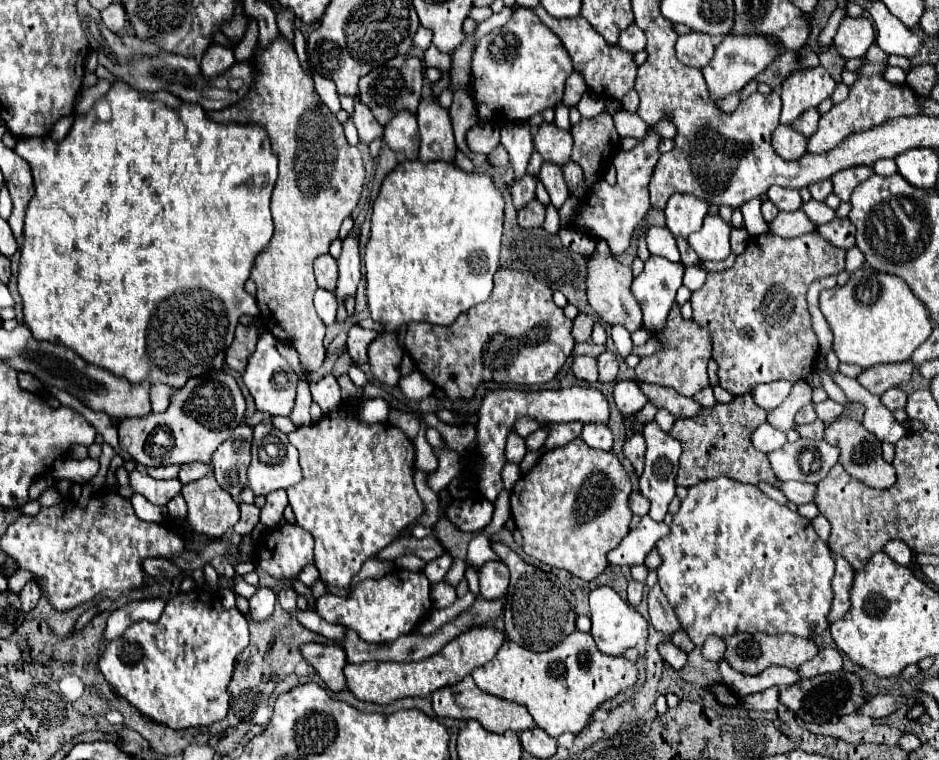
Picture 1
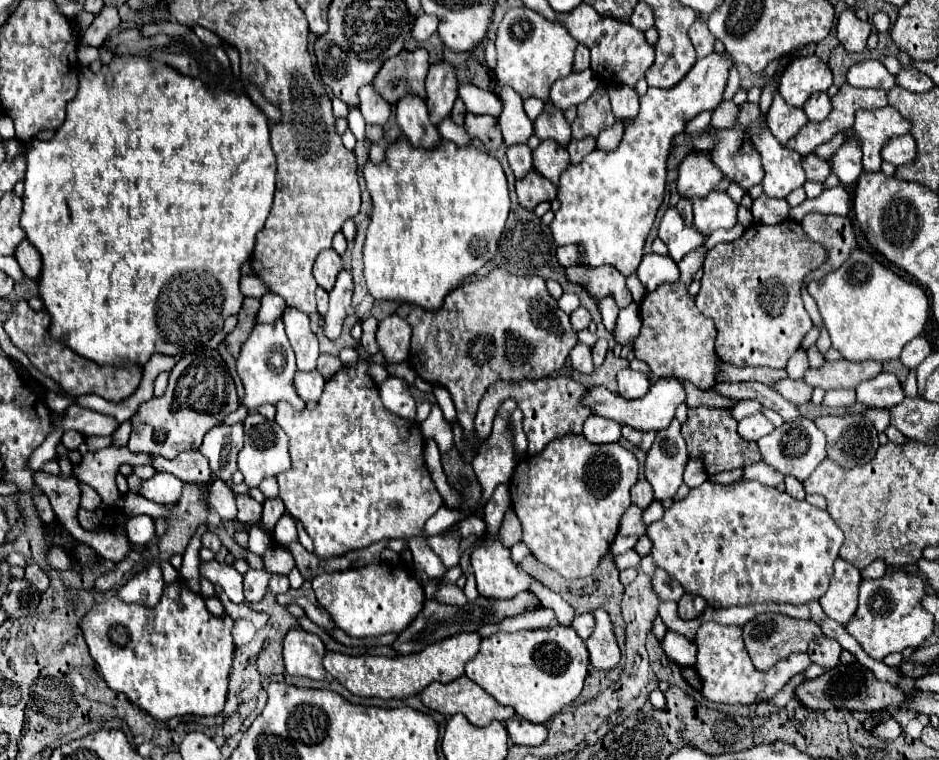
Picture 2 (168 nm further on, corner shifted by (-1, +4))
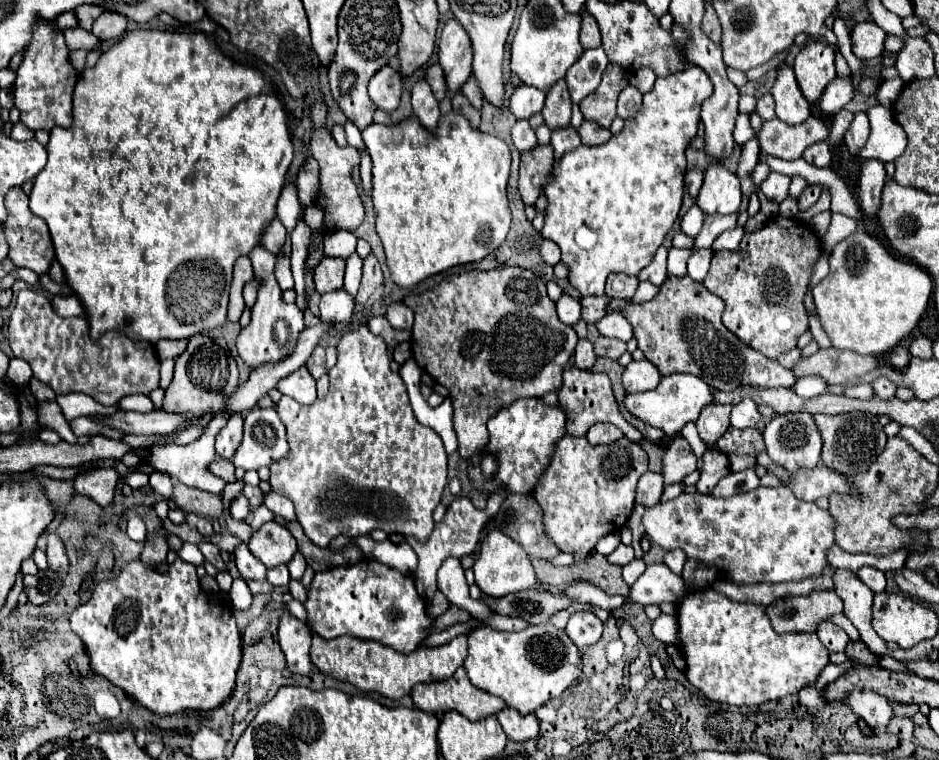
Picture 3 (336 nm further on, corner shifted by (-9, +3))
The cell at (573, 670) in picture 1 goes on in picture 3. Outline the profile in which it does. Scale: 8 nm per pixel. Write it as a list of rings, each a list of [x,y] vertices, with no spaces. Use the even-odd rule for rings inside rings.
[[[553,624],[527,626],[515,632],[501,632],[491,626],[477,626],[467,634],[467,658],[463,662],[473,686],[499,696],[509,708],[535,712],[543,702],[559,698],[577,682],[583,670],[581,654],[565,630]]]

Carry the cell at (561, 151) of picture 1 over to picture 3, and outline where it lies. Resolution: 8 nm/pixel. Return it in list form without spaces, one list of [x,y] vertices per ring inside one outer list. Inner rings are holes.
[[[557,80],[553,88],[547,92],[545,106],[541,110],[545,124],[549,128],[559,128],[559,126],[569,126],[571,122],[571,98],[565,80]]]

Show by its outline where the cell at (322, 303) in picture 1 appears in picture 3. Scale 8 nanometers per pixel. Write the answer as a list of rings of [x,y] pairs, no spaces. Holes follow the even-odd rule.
[[[333,290],[327,294],[321,294],[321,302],[319,302],[319,320],[325,324],[343,324],[349,322],[353,316],[353,296],[345,290]]]

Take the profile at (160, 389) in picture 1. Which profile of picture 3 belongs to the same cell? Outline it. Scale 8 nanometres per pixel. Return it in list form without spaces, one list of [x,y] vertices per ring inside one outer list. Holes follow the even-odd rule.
[[[169,358],[169,360],[163,360],[161,362],[161,388],[165,390],[169,384],[171,384],[171,378],[173,378],[173,358]]]

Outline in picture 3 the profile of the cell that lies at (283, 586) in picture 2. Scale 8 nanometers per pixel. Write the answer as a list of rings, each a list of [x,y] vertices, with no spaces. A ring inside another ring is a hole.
[[[279,564],[275,568],[267,570],[267,582],[271,582],[273,586],[287,586],[289,584],[289,570],[285,564]]]

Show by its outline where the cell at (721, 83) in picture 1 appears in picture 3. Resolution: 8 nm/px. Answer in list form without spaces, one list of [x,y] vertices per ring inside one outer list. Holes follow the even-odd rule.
[[[687,66],[679,74],[657,78],[655,86],[643,94],[641,112],[625,120],[625,126],[617,136],[601,146],[581,144],[553,162],[553,180],[547,180],[543,188],[547,206],[541,234],[561,248],[561,262],[569,268],[569,284],[583,296],[605,292],[605,278],[611,272],[639,274],[673,228],[685,194],[685,150],[697,134],[701,100],[705,100],[709,92],[713,92],[711,80],[697,66]]]

